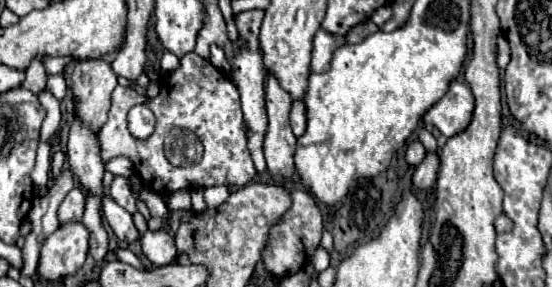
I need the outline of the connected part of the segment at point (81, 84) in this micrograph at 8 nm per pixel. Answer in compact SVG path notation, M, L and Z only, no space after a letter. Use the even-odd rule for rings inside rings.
M69 58L75 62L71 76L71 90L77 98L77 116L99 130L107 122L107 112L111 106L111 92L118 85L118 76L113 74L111 62L99 58Z

